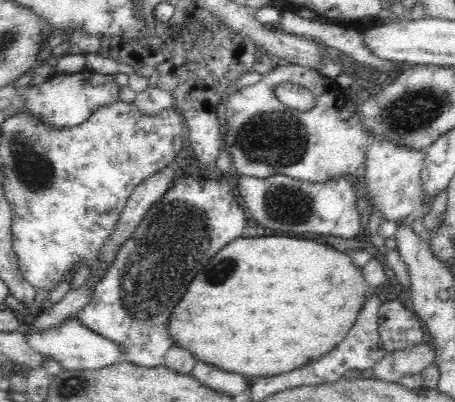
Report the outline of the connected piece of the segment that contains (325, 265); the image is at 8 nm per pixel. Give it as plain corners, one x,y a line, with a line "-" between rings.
275,235
233,239
205,265
173,309
167,330
174,345
190,351
196,361
249,378
281,375
329,353
353,327
371,287
351,255
323,247
317,241

